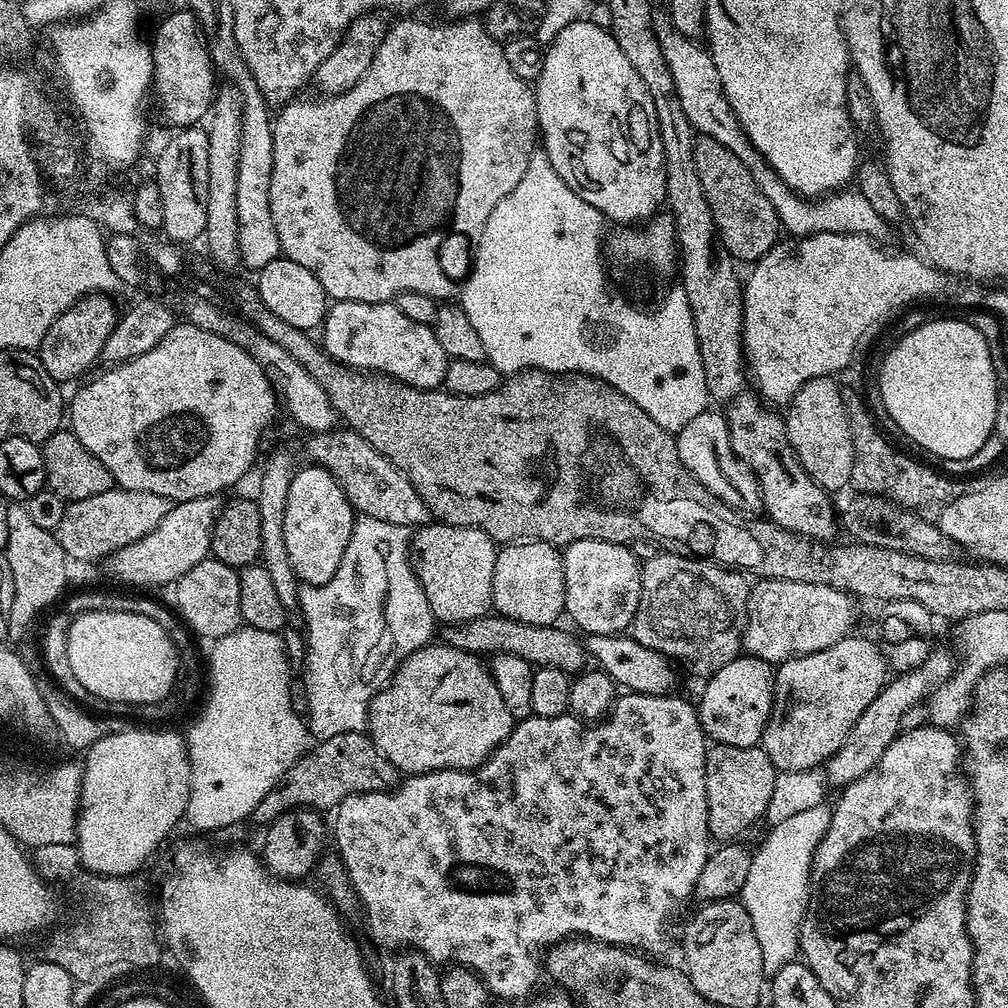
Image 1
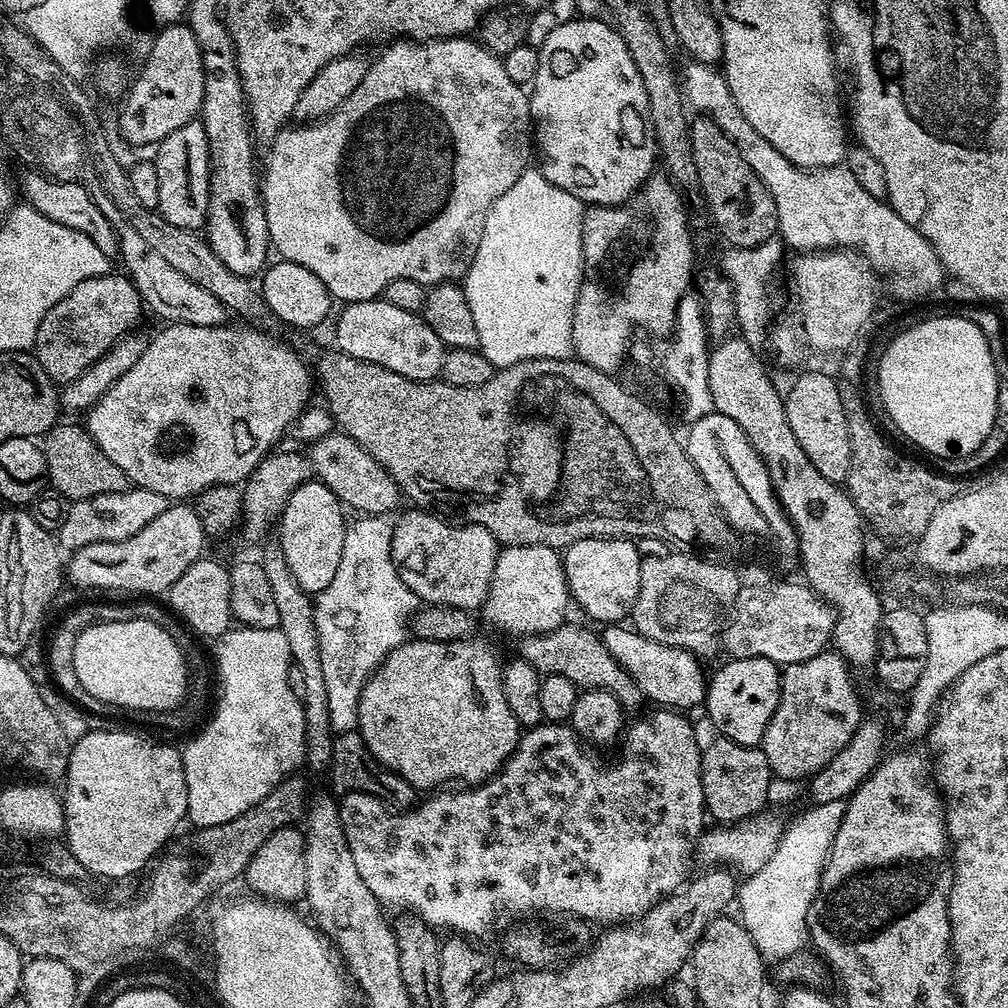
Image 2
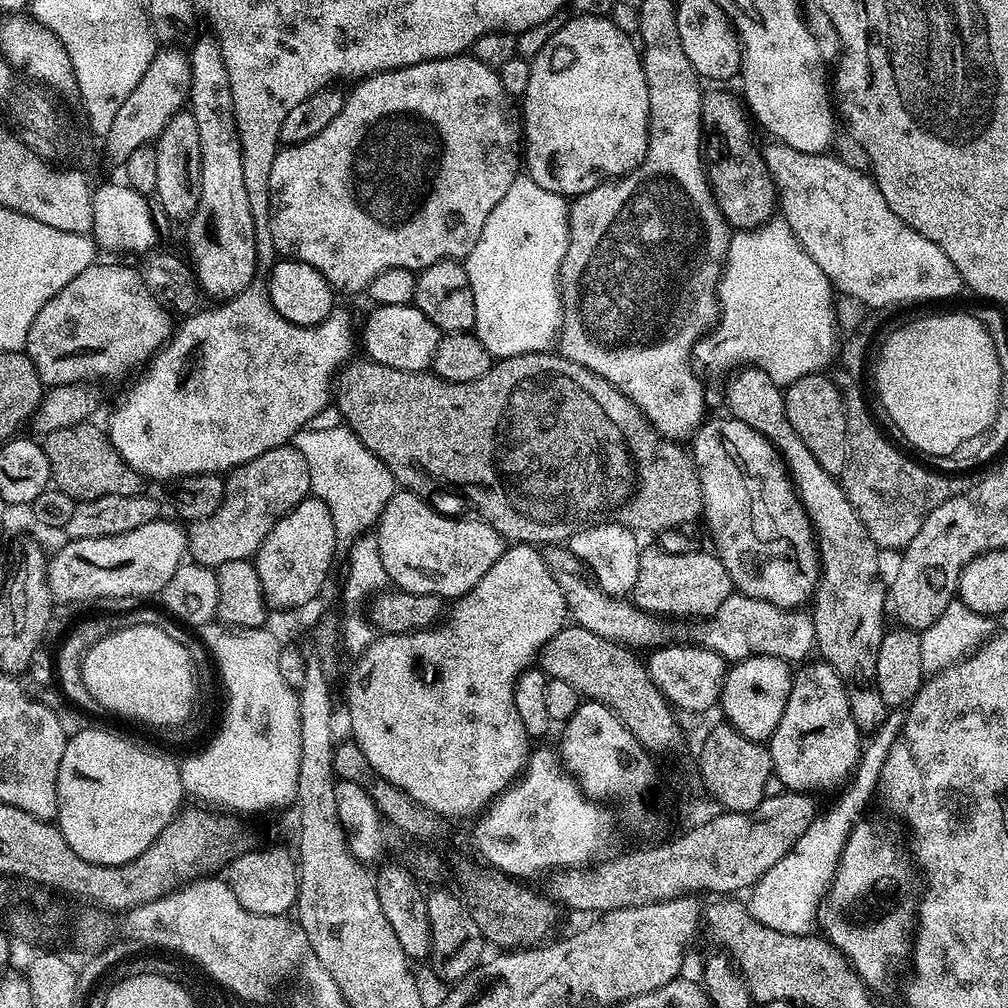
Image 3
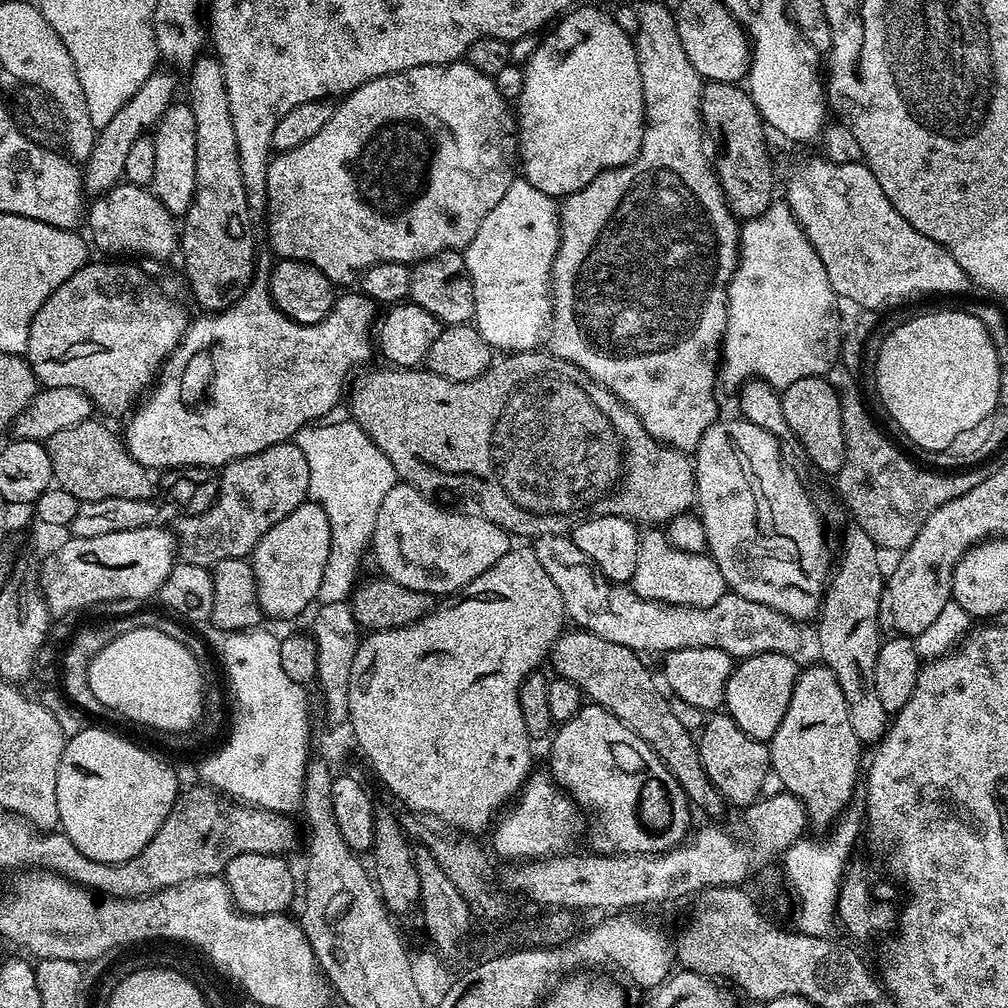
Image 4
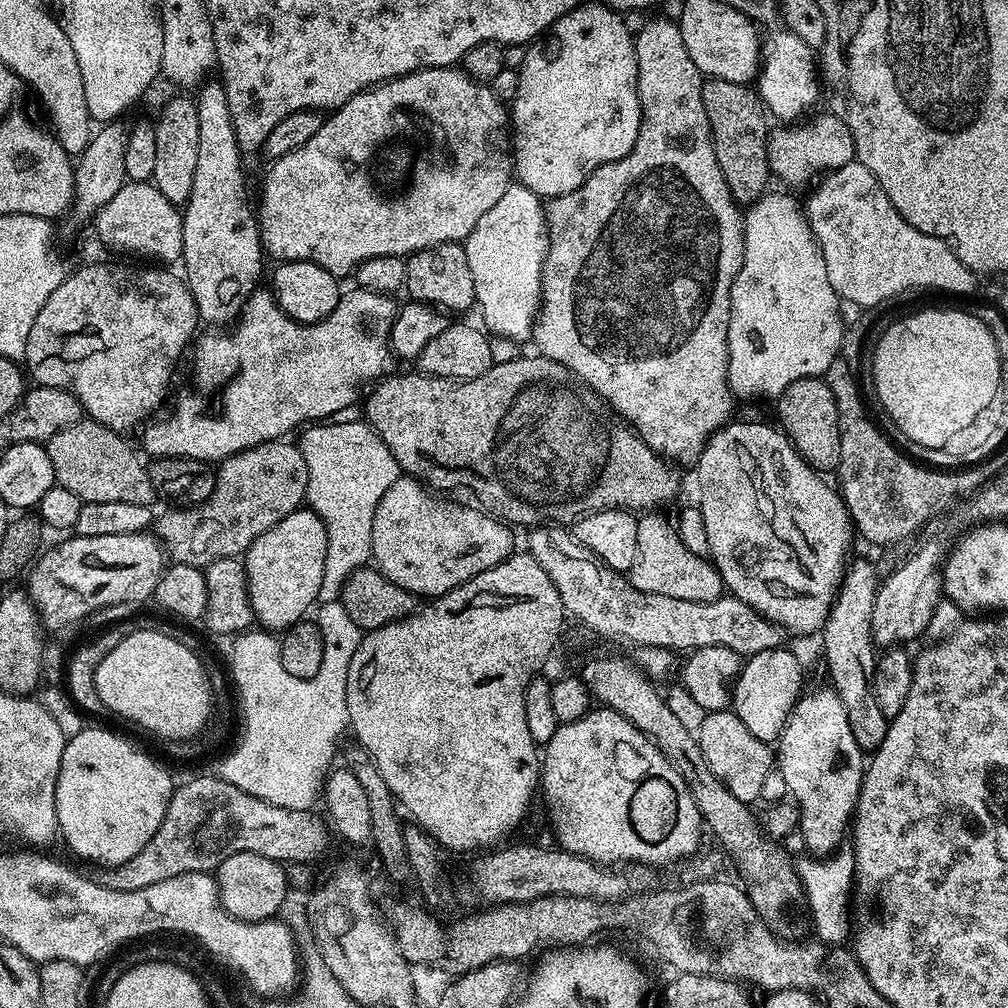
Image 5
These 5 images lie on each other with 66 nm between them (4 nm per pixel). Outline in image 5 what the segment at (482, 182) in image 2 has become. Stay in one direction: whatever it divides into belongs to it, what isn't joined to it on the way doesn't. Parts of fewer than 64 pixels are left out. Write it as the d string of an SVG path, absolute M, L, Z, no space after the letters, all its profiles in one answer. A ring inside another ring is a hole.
M456 66L446 68L419 68L417 72L411 72L405 76L398 76L394 80L389 80L367 92L359 92L354 98L350 98L350 102L346 102L341 108L335 109L325 119L323 126L318 130L318 134L314 134L306 142L302 142L302 146L298 146L294 150L290 150L285 156L277 156L271 161L272 169L268 172L268 177L264 180L264 189L260 192L260 208L258 204L258 223L260 226L260 242L269 257L273 256L273 261L287 262L290 260L309 260L318 266L322 266L327 272L337 278L344 278L355 271L357 265L363 260L370 258L378 258L379 256L398 256L406 258L413 252L420 252L423 248L432 248L435 244L450 244L453 242L463 242L470 230L474 230L474 226L478 226L478 218L482 218L482 214L486 214L486 210L490 210L490 206L494 206L494 202L498 202L498 198L502 198L502 194L506 194L509 184L514 180L514 165L512 163L512 153L510 151L510 112L501 101L496 99L496 95L491 87L481 86L477 81L469 79L465 73Z

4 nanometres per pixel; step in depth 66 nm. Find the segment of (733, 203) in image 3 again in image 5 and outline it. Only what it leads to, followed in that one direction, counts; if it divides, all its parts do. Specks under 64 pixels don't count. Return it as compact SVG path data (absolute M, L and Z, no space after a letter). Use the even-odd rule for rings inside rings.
M705 79L702 83L702 106L706 106L706 118L710 122L712 131L712 145L714 154L718 158L718 166L722 166L722 174L728 180L732 195L741 205L748 206L763 196L770 181L770 169L768 166L768 128L769 113L764 107L760 93L755 87L738 82L726 82L725 80Z

